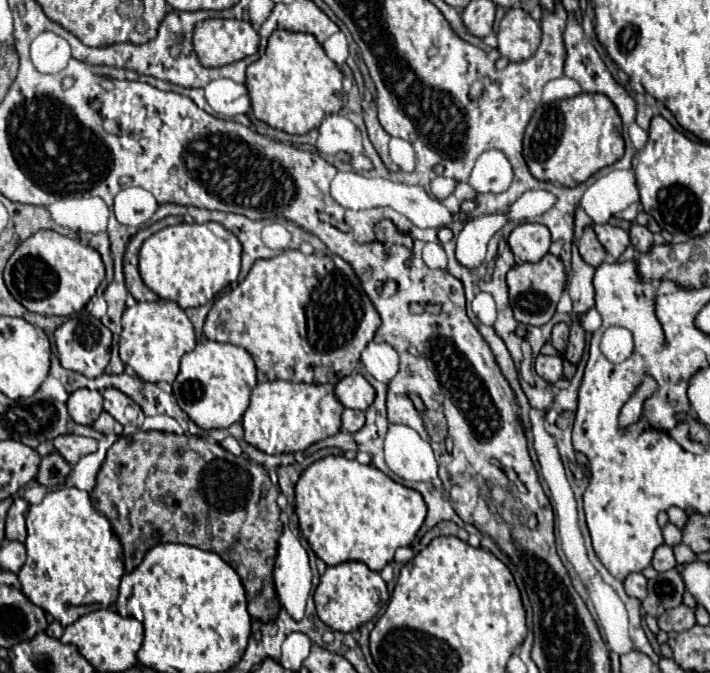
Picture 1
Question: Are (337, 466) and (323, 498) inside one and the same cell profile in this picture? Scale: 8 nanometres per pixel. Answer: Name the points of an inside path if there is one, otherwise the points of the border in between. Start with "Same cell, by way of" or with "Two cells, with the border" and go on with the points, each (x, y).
Same cell, by way of (329, 494)

